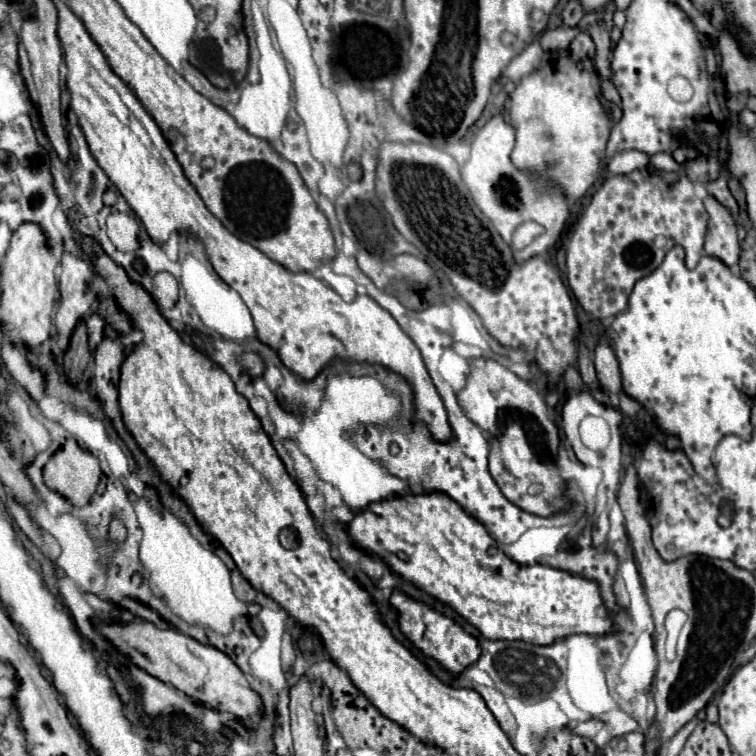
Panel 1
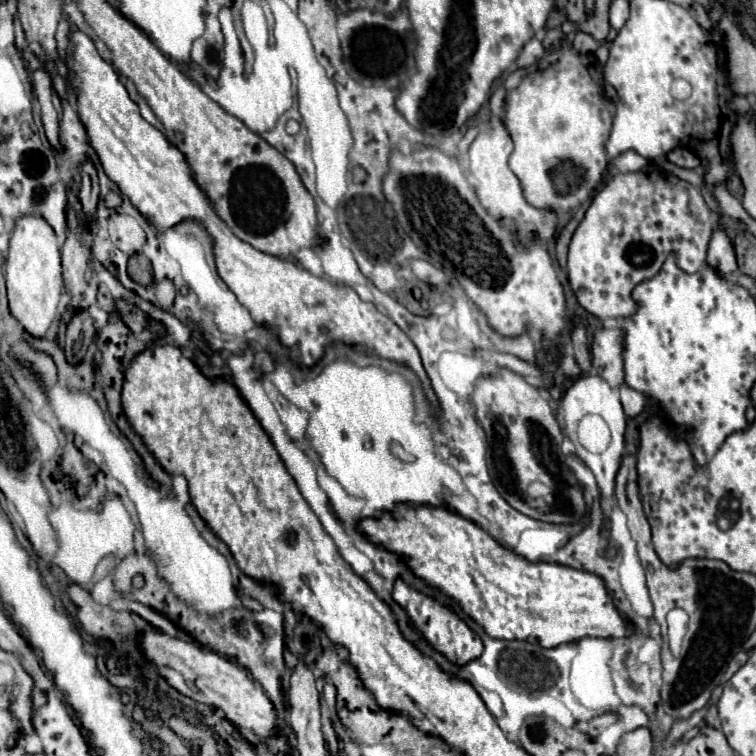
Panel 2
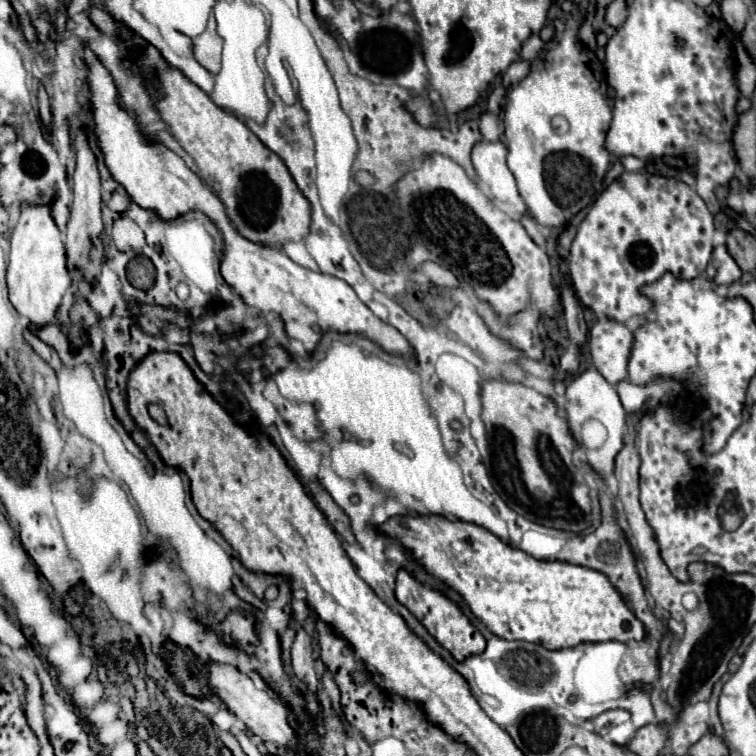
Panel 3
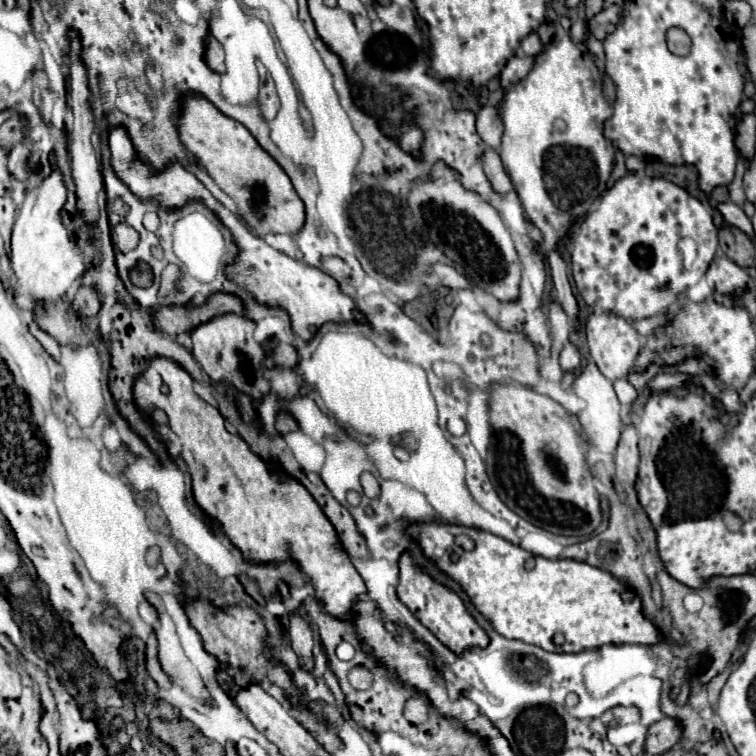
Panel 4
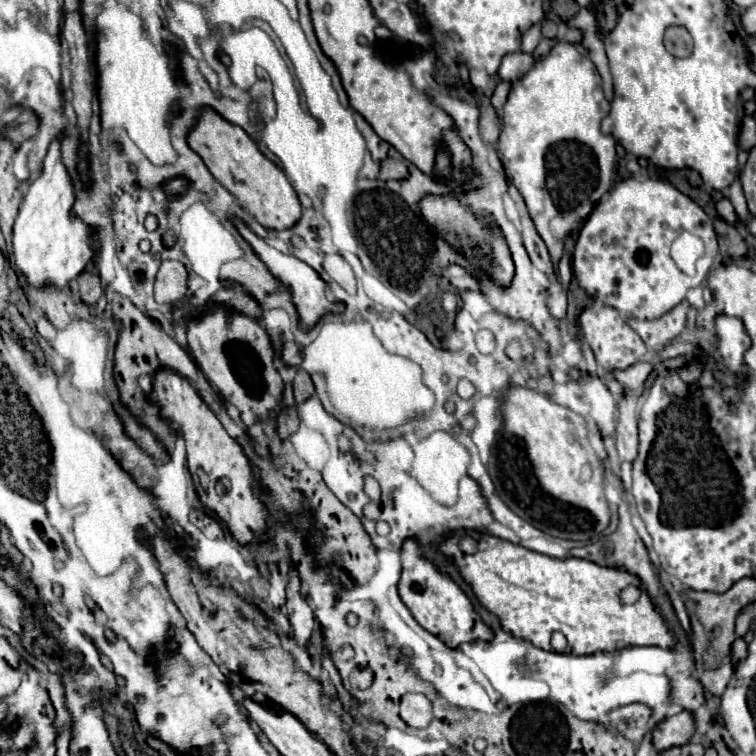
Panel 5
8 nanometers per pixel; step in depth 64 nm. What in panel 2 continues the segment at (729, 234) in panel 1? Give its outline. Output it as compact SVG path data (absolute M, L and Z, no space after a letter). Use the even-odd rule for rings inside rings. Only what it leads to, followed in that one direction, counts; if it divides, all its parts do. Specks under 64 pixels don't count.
M716 230L712 234L710 246L708 246L708 266L716 268L716 272L720 272L720 276L724 276L724 278L728 278L730 274L734 274L738 270L732 242L720 230Z

